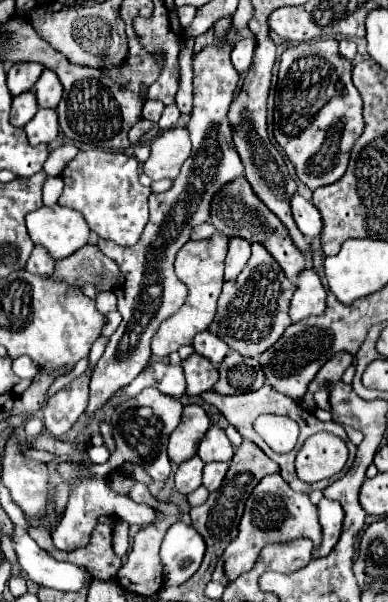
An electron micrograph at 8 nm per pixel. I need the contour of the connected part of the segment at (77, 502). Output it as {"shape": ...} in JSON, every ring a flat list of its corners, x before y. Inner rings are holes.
{"shape":[[84,478,80,484,76,484,72,488,72,494,70,494,70,500,68,500,68,508,66,508,66,512,62,516,62,522,52,532,54,546,62,548,62,550,74,550,74,548,86,546,88,540,90,540,90,534,92,534,92,530,94,530,94,526,98,522,98,516,102,516,102,514,104,516,114,514,114,516,125,520,129,525,144,526,154,522,156,510,152,510,150,506,144,506,144,504,132,502,128,496,120,496,120,494,112,492,112,488,110,488,106,478,102,478,102,480]]}

